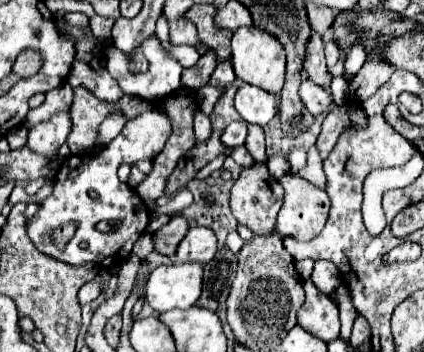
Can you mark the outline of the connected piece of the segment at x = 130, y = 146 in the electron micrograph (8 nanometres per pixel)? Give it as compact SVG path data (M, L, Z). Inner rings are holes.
M147 110L139 114L137 118L129 120L119 132L119 136L113 142L109 142L109 146L103 148L99 154L69 156L61 164L55 176L53 194L41 202L39 214L27 220L27 232L29 232L29 238L35 242L35 246L43 254L49 254L57 260L61 258L63 262L75 264L75 266L83 262L93 262L101 268L123 264L129 258L137 238L149 226L149 212L147 212L147 204L139 198L139 194L117 178L117 168L123 162L133 164L135 160L155 158L165 146L165 140L169 138L169 134L171 134L171 124L167 116L159 110ZM89 190L95 190L99 198L97 200L91 198ZM101 220L119 222L119 226L109 232L99 232L95 226ZM69 222L75 222L77 230L65 248L57 248L51 242L51 232Z

